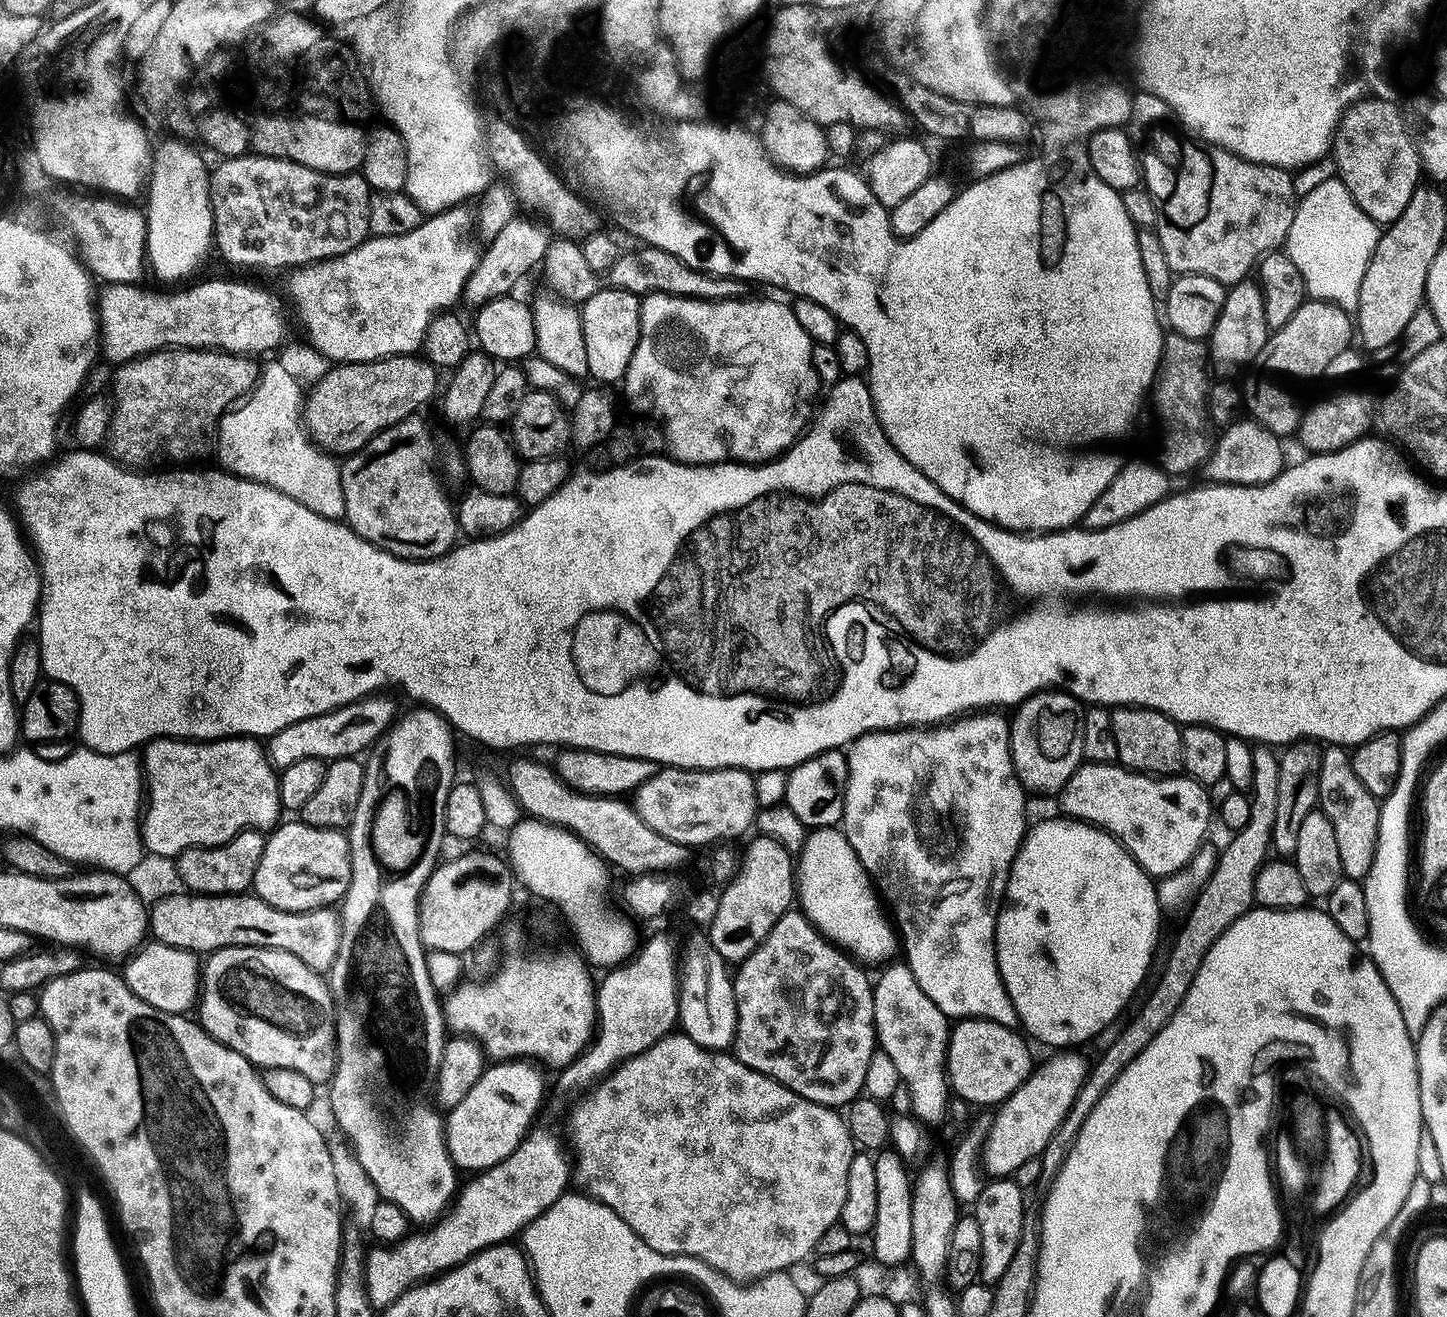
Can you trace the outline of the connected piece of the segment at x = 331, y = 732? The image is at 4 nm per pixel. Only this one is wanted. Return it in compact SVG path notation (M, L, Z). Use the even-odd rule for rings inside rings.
M392 694L368 696L350 706L342 706L330 714L306 718L302 722L294 722L294 726L286 726L286 730L282 730L267 741L268 761L273 768L283 770L294 766L294 762L302 762L306 758L331 762L363 757L388 735L388 731L401 715L402 709L396 705L397 697L384 695Z

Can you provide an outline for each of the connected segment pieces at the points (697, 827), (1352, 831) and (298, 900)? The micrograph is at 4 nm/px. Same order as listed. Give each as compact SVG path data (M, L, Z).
M669 767L661 769L657 776L641 785L635 793L634 807L639 817L655 833L689 850L718 842L722 843L716 845L724 844L726 840L742 837L750 828L753 829L760 811L755 775L740 769L720 769L719 772L686 771Z
M1339 745L1327 747L1321 755L1319 774L1321 811L1330 818L1341 851L1343 872L1349 880L1364 881L1373 868L1376 839L1380 832L1381 803L1360 782L1349 751Z
M284 822L264 841L262 862L258 862L258 874L254 874L252 888L260 899L283 912L317 912L339 905L348 892L351 881L352 850L343 831L335 828L312 828L303 822Z

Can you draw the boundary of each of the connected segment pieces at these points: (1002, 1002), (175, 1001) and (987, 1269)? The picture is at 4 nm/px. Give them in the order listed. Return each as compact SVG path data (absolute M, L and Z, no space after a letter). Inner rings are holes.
M969 714L939 726L910 728L895 732L872 732L861 740L856 740L846 752L848 785L844 791L842 831L844 837L850 842L850 846L854 846L862 866L872 877L879 895L886 901L890 912L890 907L892 907L891 915L902 937L902 952L908 955L907 966L914 974L918 986L926 990L926 998L930 998L930 1002L934 1002L934 1006L938 1006L938 1010L942 1010L942 1014L946 1014L949 1021L993 1020L998 1022L998 1026L1019 1029L1021 1023L1018 1010L1004 985L996 953L996 927L1006 904L1008 879L1020 848L1024 845L1024 837L1030 831L1030 823L1028 824L1028 798L1030 799L1030 796L1016 773L1015 764L1012 761L1011 728L1007 715Z
M148 942L123 968L122 975L130 990L142 998L142 1002L154 1006L154 1010L183 1016L191 1013L191 1008L193 1011L197 1007L202 991L202 960L197 953Z
M996 1178L985 1183L981 1196L974 1203L974 1217L981 1231L982 1244L980 1254L979 1279L984 1284L995 1286L1000 1283L1002 1274L1010 1262L1014 1262L1014 1254L1018 1254L1018 1246L1022 1242L1022 1234L1026 1230L1024 1224L1024 1211L1028 1204L1024 1201L1024 1192L1016 1185L1012 1178Z

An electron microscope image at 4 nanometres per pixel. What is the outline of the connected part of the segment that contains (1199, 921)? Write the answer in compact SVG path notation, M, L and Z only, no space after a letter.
M1257 745L1253 751L1253 786L1251 788L1251 814L1250 822L1238 832L1226 850L1217 859L1216 872L1201 889L1199 897L1196 898L1186 924L1183 926L1170 954L1170 958L1164 968L1162 980L1157 984L1152 996L1147 1000L1142 1012L1138 1013L1130 1027L1128 1027L1120 1038L1103 1054L1102 1058L1093 1065L1091 1072L1080 1092L1077 1101L1070 1110L1066 1122L1054 1134L1050 1146L1044 1151L1042 1165L1044 1164L1045 1181L1051 1182L1056 1179L1062 1170L1064 1159L1068 1157L1072 1143L1078 1138L1082 1126L1090 1118L1094 1106L1102 1100L1110 1086L1117 1081L1118 1077L1125 1072L1126 1066L1133 1064L1135 1058L1142 1054L1146 1047L1154 1042L1158 1036L1170 1024L1170 1020L1178 1010L1198 971L1202 968L1202 962L1213 948L1214 943L1226 934L1226 930L1238 922L1239 918L1252 911L1255 907L1256 895L1254 886L1257 885L1257 876L1267 863L1272 850L1272 836L1274 822L1277 821L1278 812L1278 783L1281 778L1279 755L1267 745Z

